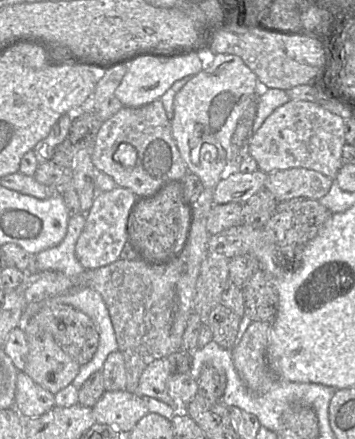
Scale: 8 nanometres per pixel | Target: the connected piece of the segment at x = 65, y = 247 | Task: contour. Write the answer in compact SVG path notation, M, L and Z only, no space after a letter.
M84 214L69 216L67 233L55 247L45 249L35 255L37 271L57 271L66 276L77 276L85 269L75 256L75 245L84 228Z

